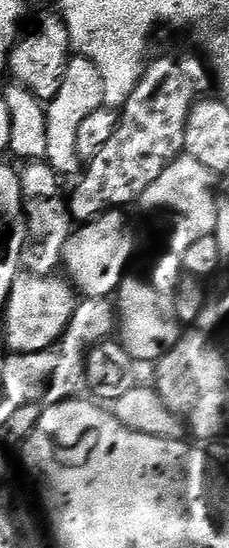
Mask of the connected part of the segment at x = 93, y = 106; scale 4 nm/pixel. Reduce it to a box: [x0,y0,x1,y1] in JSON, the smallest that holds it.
[46,54,105,177]

